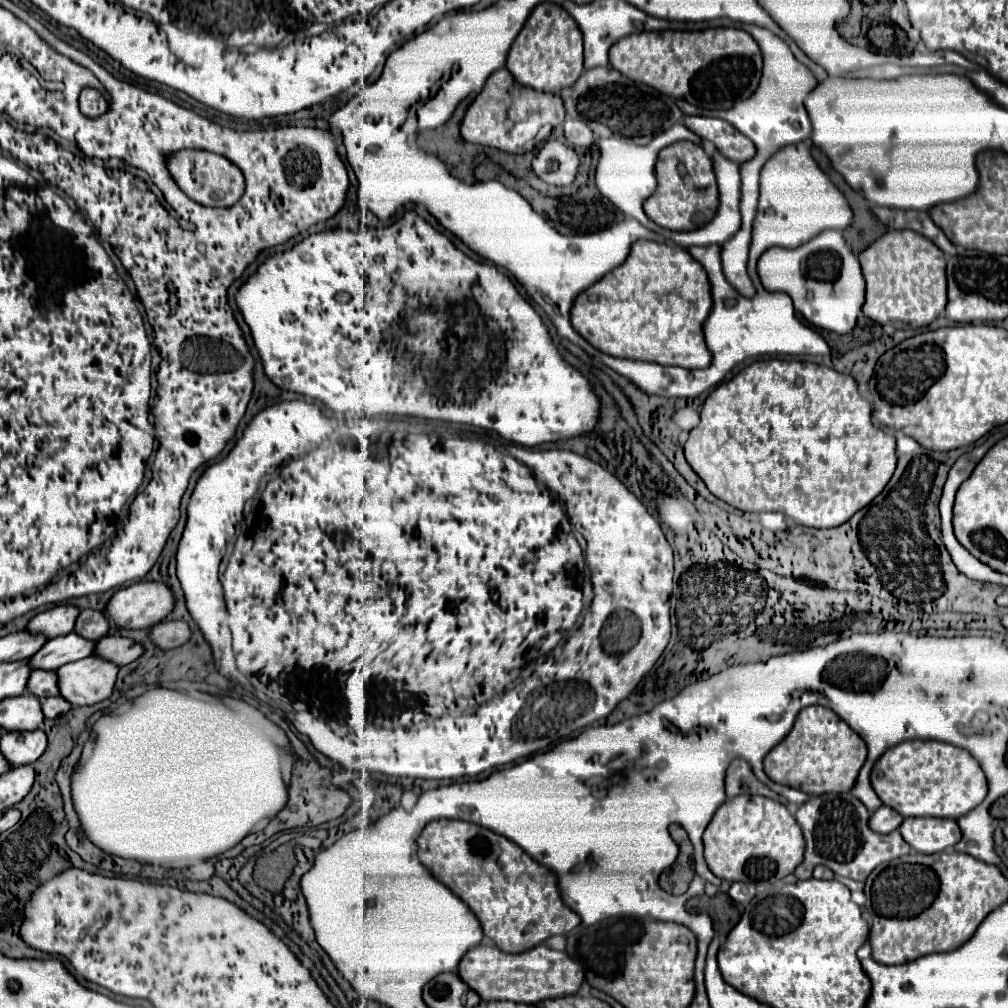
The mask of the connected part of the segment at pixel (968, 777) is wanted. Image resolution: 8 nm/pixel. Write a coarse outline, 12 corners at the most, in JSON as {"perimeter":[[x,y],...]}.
{"perimeter":[[907,740],[871,784],[901,816],[959,818],[987,796],[963,748]]}

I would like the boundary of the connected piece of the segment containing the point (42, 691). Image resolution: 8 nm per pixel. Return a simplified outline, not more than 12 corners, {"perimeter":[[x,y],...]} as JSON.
{"perimeter":[[33,670],[27,690],[37,698],[57,696],[57,676]]}

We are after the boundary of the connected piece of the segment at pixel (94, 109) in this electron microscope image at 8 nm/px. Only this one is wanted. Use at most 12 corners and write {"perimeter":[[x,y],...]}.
{"perimeter":[[85,88],[79,108],[87,118],[99,118],[107,102],[95,88]]}

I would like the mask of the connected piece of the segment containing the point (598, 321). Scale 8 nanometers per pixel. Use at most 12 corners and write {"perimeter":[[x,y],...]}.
{"perimeter":[[637,240],[575,298],[609,356],[711,364],[709,278],[685,248]]}

